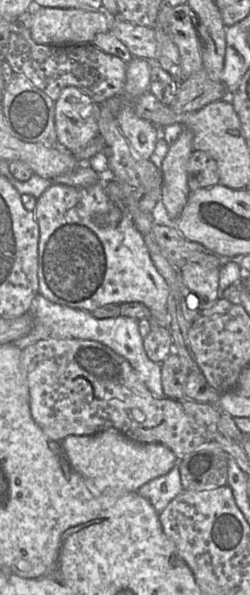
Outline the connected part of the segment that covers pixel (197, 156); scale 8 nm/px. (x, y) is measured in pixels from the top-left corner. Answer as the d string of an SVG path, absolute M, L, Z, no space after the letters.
M194 150L187 163L187 182L190 191L220 183L216 161L206 152Z

